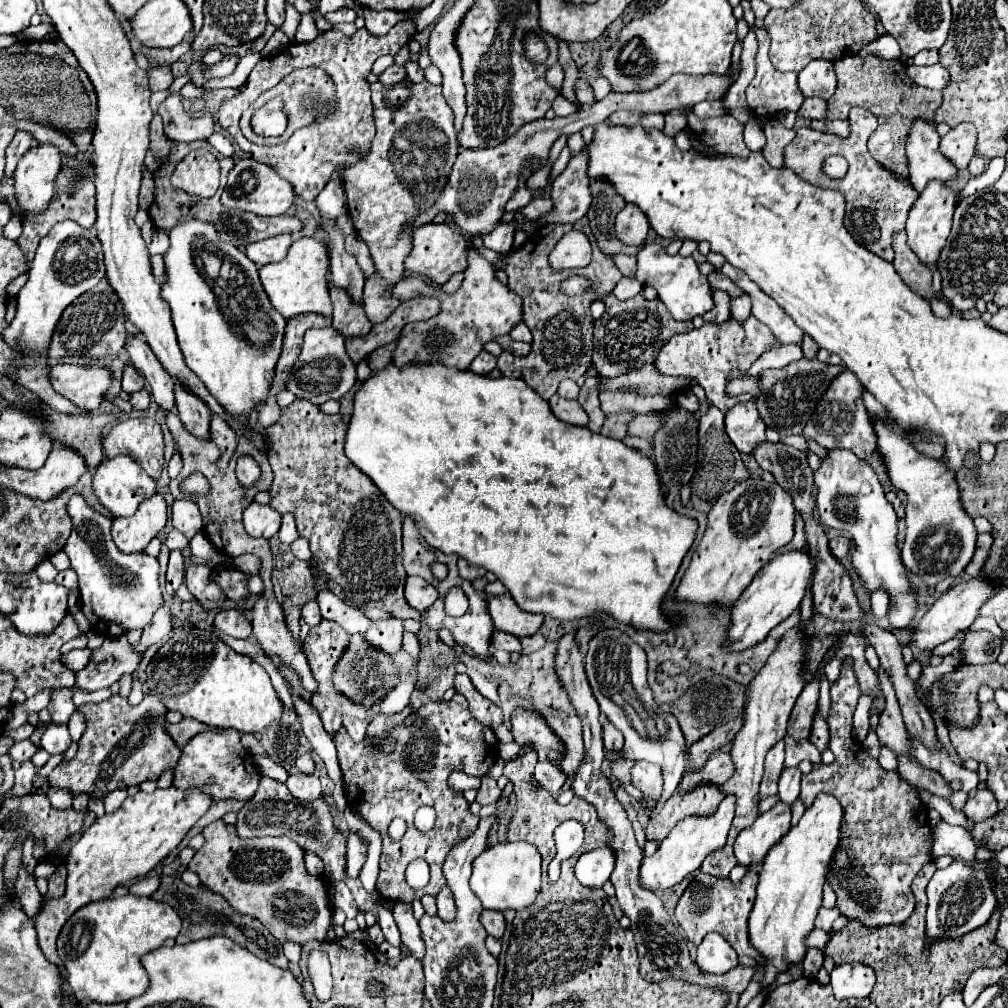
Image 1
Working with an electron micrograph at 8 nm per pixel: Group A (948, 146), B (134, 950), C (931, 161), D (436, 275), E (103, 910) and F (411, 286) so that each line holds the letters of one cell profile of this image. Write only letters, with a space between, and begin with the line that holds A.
A
B E
C
D
F

